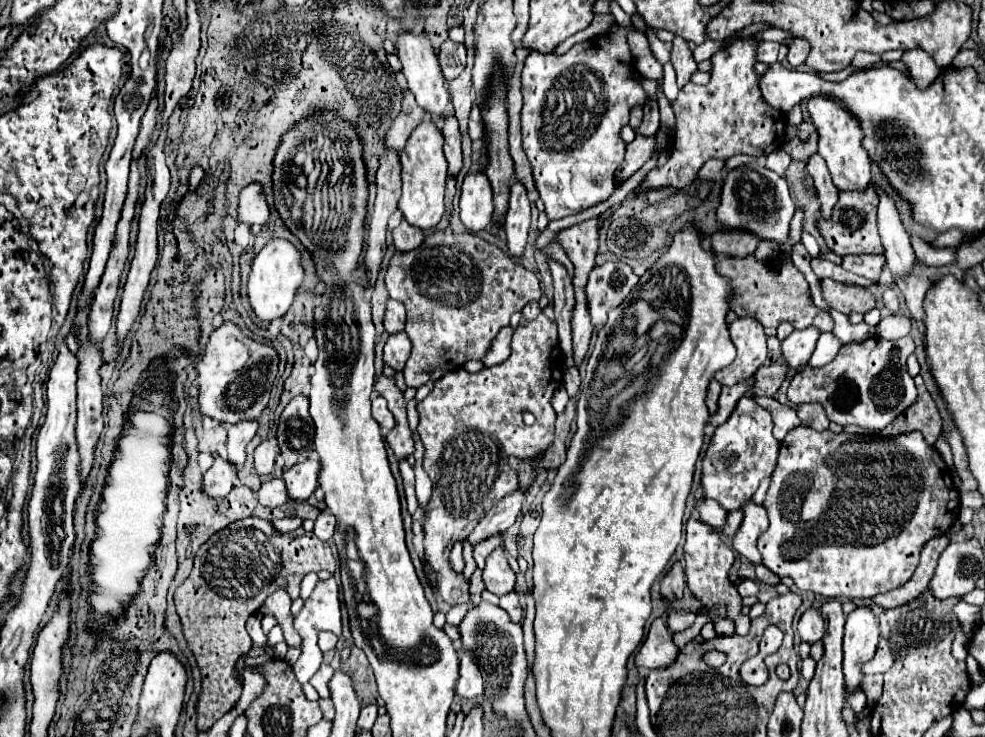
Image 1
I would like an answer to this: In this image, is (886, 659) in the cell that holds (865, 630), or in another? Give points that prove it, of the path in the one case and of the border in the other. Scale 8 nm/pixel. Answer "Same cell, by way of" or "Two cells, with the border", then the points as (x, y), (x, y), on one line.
Two cells, with the border (866, 676), (864, 672), (862, 672), (862, 666), (874, 657), (879, 641), (881, 641), (881, 639)

